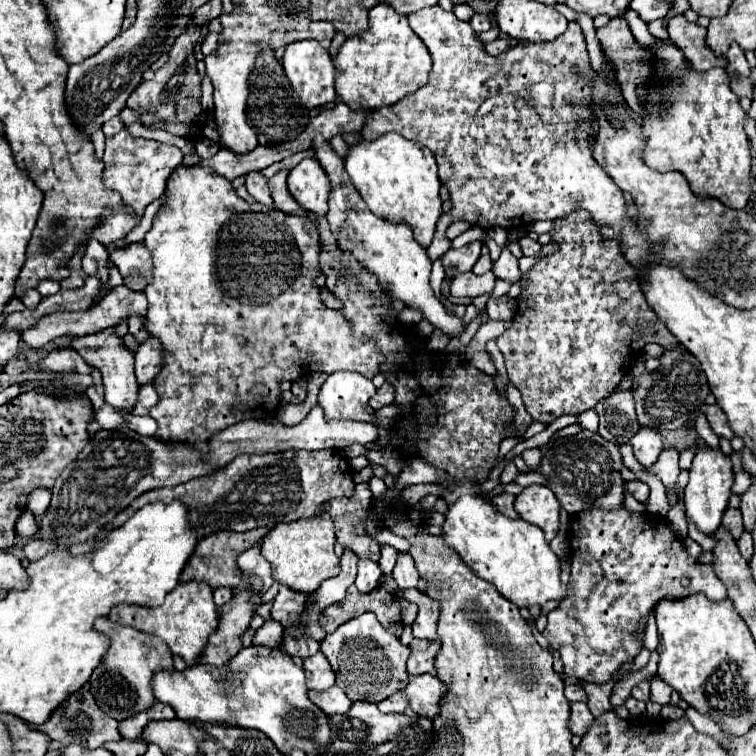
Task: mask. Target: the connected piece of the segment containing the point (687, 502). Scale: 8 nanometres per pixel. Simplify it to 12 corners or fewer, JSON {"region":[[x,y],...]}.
{"region":[[698,448],[684,488],[686,518],[720,528],[734,474],[730,458]]}

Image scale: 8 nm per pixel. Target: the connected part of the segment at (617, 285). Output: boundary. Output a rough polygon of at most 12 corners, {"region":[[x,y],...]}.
{"region":[[558,218],[496,338],[528,414],[608,398],[648,342],[618,238]]}

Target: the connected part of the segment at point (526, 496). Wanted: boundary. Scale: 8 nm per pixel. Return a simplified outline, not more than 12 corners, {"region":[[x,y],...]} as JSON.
{"region":[[526,486],[514,508],[540,526],[548,542],[558,534],[560,502],[548,486]]}

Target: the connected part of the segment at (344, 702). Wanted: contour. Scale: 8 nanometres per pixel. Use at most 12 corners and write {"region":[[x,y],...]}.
{"region":[[338,686],[324,692],[310,690],[310,698],[320,710],[346,714],[350,700]]}

